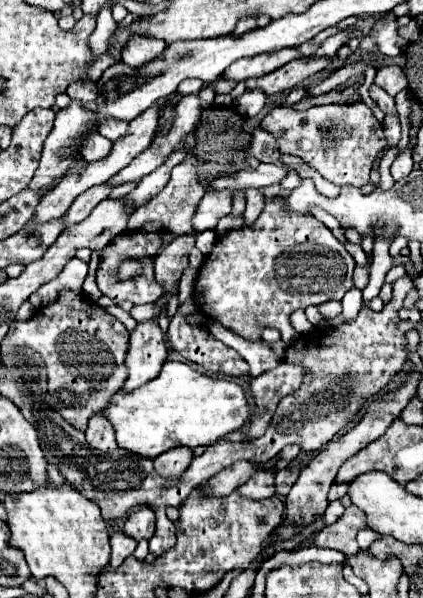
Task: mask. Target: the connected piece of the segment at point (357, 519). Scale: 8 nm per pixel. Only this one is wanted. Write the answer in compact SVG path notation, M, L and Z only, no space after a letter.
M350 506L342 514L342 518L338 518L332 526L326 526L322 532L318 532L312 544L318 548L334 548L344 552L346 556L352 556L358 552L356 534L364 526L366 526L366 516L362 516L356 506Z

